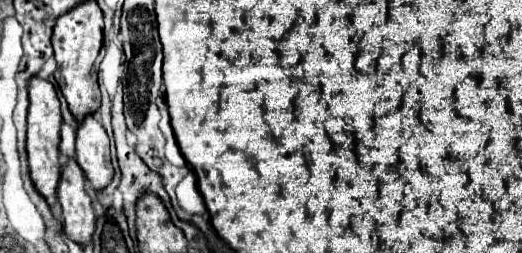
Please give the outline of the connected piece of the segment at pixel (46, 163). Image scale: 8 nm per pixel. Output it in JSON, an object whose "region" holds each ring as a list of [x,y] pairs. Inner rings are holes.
{"region":[[[30,78],[28,82],[28,94],[30,94],[30,108],[28,108],[28,162],[30,162],[30,176],[34,180],[34,186],[38,192],[48,200],[50,206],[56,202],[56,186],[60,180],[60,160],[58,160],[58,142],[60,142],[60,102],[54,84],[50,84],[44,78]]]}

